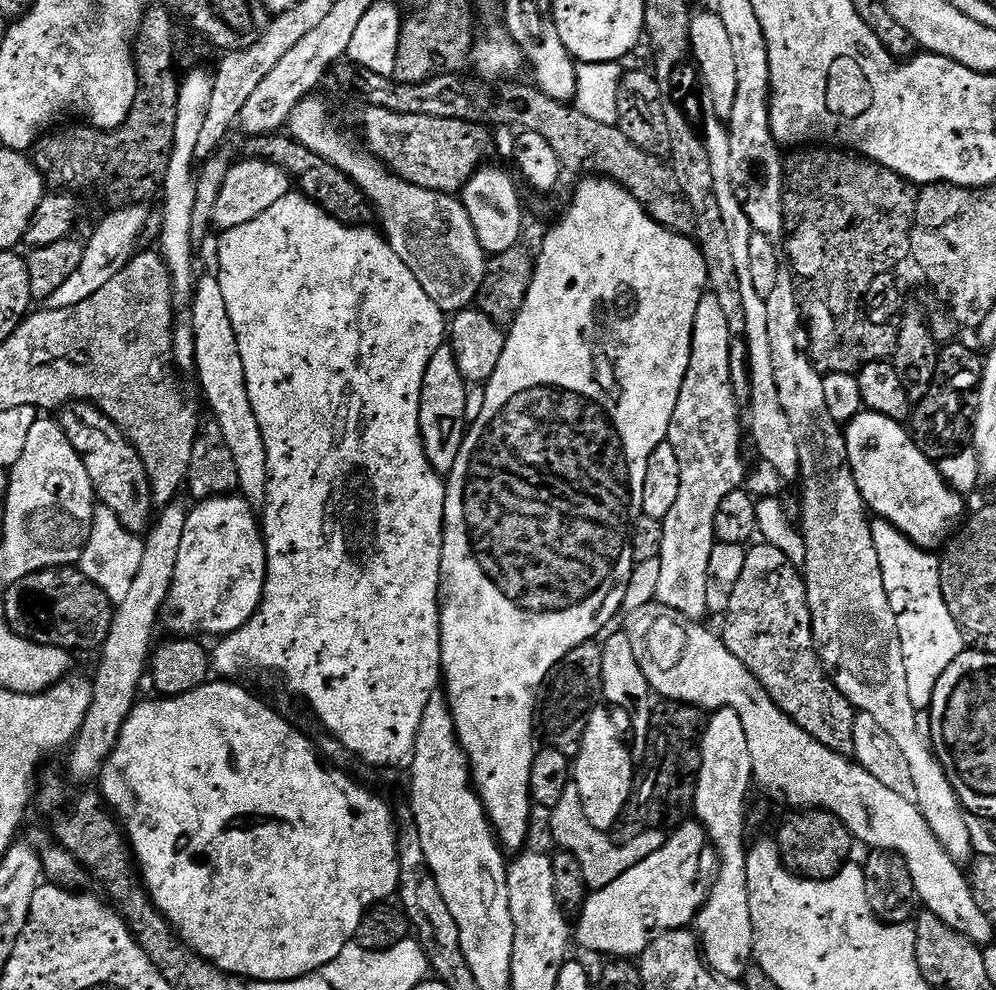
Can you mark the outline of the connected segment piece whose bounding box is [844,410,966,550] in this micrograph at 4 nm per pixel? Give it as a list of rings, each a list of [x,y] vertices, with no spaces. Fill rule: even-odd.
[[[869,410],[859,412],[846,425],[844,441],[854,482],[858,482],[865,505],[879,519],[887,520],[913,543],[929,550],[939,549],[961,527],[966,516],[965,497],[949,487],[934,460],[932,464],[901,421]]]

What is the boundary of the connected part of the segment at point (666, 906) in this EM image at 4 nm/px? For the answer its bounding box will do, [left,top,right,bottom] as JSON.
[574,819,706,958]

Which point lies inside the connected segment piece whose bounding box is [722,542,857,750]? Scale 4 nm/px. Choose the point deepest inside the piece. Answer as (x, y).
(768, 626)

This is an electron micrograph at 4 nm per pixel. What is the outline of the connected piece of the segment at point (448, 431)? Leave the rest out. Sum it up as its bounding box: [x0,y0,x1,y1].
[419,345,468,476]

